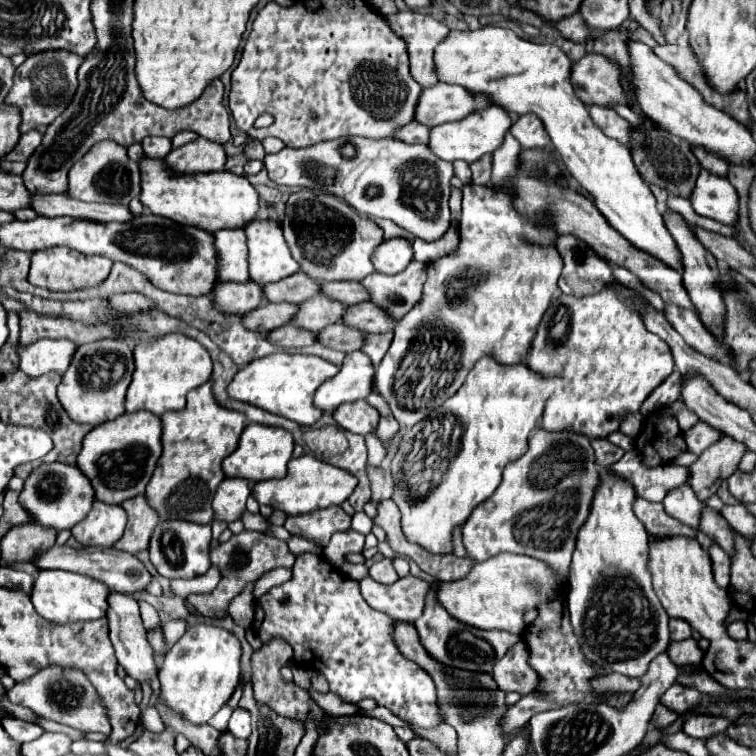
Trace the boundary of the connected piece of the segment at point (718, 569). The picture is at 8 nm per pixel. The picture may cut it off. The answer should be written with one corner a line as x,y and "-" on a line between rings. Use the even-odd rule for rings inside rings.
711,544
707,552
709,552
711,560
713,560
715,582
717,582
721,588
727,588
727,586
729,586
729,566
731,566
731,558
729,558
717,544

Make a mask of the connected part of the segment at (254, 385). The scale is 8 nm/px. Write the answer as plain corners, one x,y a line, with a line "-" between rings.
271,354
265,358
257,358
245,368
239,370
239,374
229,384
227,392
229,396
249,402
257,408
263,408
271,414
289,418
301,426
313,426
321,418
321,410
315,408
313,396
315,390
335,376
339,372
339,366
319,358
319,356
305,356
305,354

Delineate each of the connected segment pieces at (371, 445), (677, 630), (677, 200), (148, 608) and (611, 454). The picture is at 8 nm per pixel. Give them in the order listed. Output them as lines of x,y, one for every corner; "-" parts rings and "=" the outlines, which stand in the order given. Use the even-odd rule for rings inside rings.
367,434
365,440
367,440
367,448
369,448
369,466
383,468
385,458
387,458
387,450
383,450
383,444
377,442
375,434
=
671,618
669,620
669,630
671,630
671,640
677,642
677,640
687,640
693,636
691,632
691,626
685,624
685,620
677,620
677,618
=
670,195
667,207
680,215
692,226
697,226
710,232
719,233
723,236
734,238
737,233
735,227
724,225
710,218
699,216
692,208
690,200
679,196
=
139,602
139,606
141,606
141,616
143,616
143,624
145,624
145,628
147,630
151,630
151,628
159,628
159,614
157,614
157,610
151,606
151,604
147,604
147,602
=
593,438
591,440
591,446
593,446
593,450
595,450
595,460
597,460
597,464
601,466
601,468
607,468
607,466
611,466
611,464
615,464
625,452
619,448
619,446
615,446
615,444
611,444
609,440
605,440
605,438

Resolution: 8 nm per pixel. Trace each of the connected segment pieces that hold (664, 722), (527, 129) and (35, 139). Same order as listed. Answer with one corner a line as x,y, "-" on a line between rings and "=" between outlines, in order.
658,704
651,718
651,724
656,728
665,728
671,726
677,718
679,718
677,714
673,714
671,710
667,710
662,704
=
523,114
511,126
511,134
521,142
523,148
547,148
551,144
543,122
535,114
=
31,130
27,134
21,134
19,144
5,158
11,160
11,162
27,162
29,156
33,154
33,150
41,144
41,138
43,138
43,134
39,134
37,130

